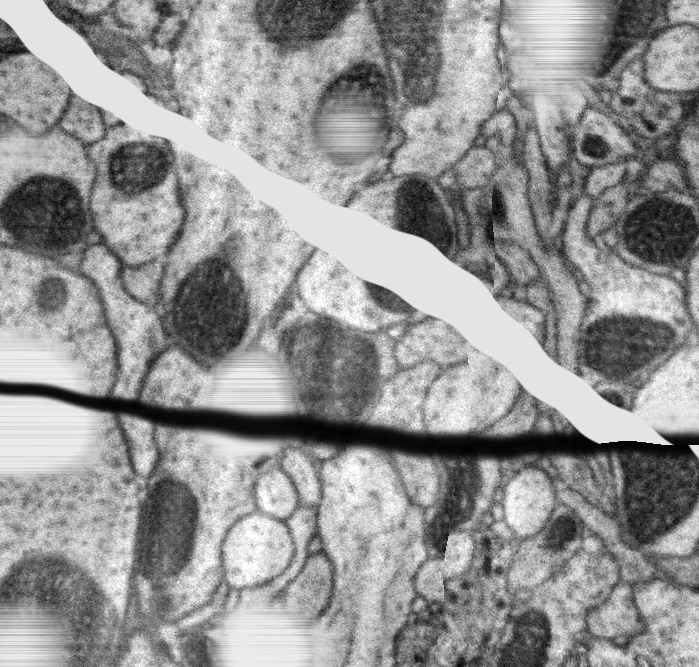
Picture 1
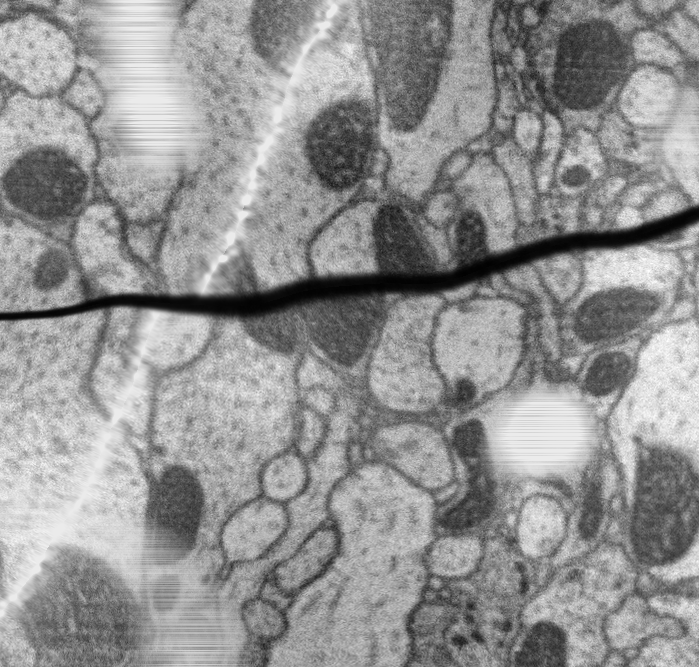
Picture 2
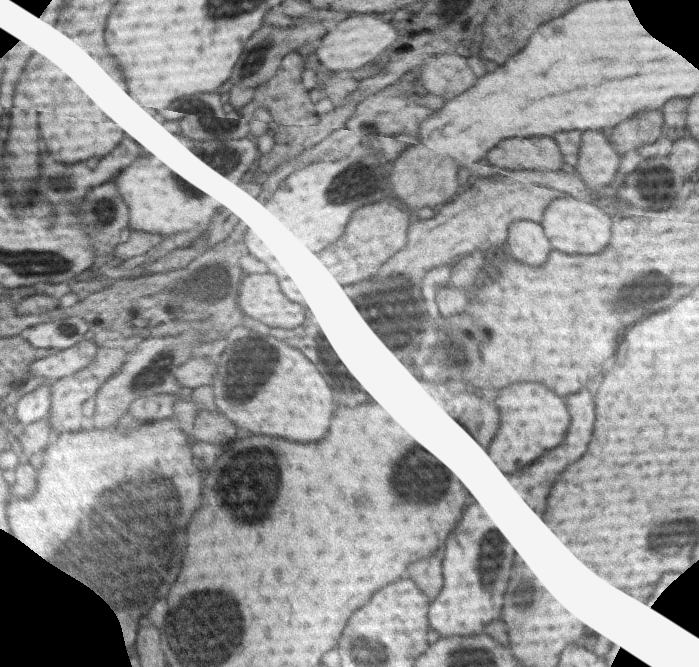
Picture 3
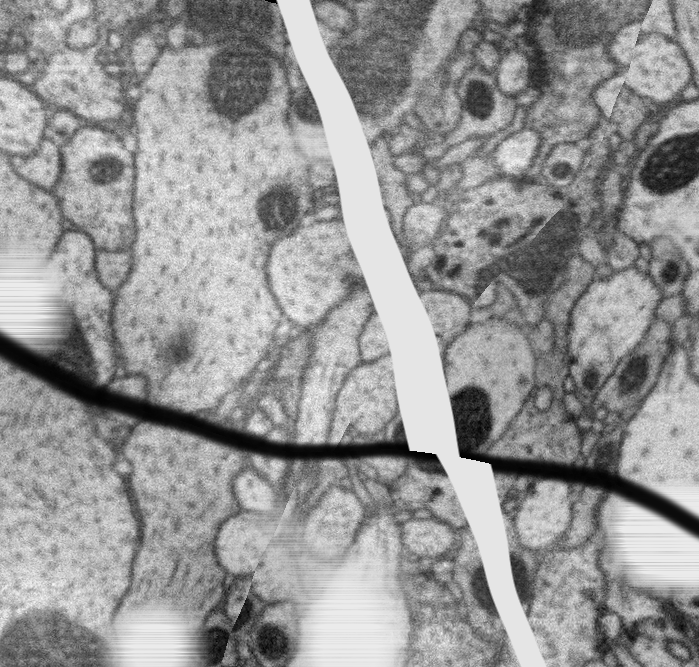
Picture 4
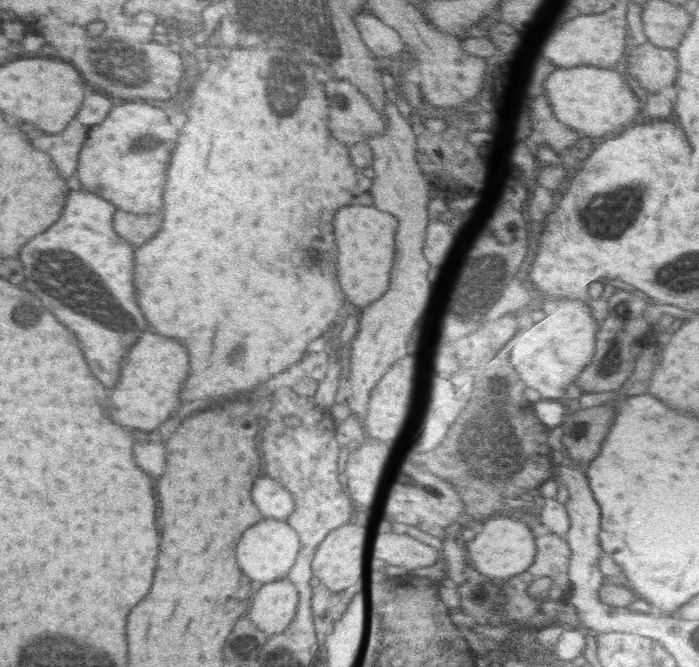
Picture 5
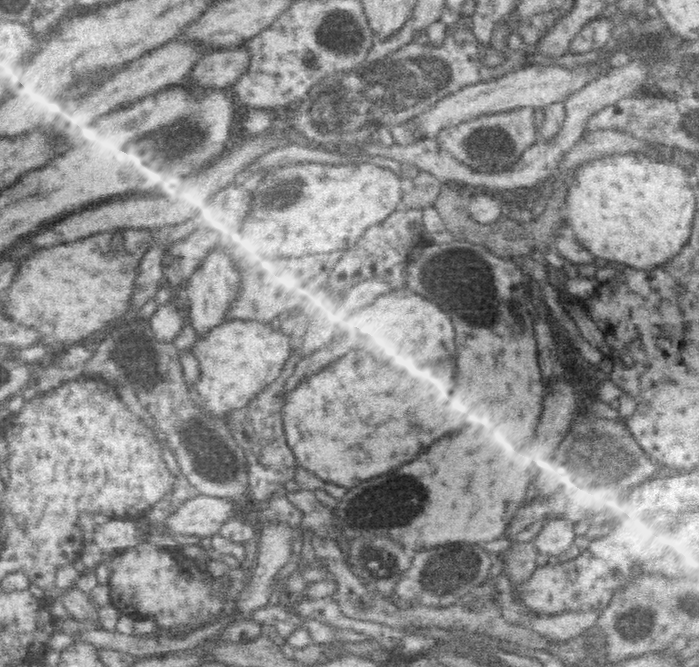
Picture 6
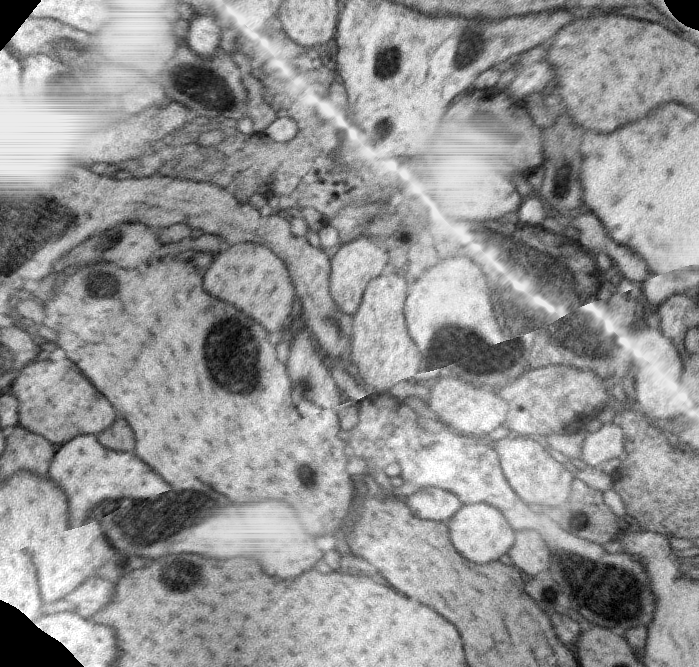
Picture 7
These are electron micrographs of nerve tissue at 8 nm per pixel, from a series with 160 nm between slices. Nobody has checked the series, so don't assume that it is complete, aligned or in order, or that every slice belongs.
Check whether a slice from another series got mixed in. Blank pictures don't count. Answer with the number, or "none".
6

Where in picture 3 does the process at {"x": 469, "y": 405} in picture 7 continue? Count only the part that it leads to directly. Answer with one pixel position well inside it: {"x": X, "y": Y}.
{"x": 424, "y": 174}

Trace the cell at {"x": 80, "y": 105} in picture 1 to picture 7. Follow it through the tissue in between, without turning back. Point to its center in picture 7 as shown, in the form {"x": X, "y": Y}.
{"x": 24, "y": 448}

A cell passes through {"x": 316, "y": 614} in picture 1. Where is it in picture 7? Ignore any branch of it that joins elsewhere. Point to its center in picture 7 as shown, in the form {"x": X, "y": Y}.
{"x": 538, "y": 477}

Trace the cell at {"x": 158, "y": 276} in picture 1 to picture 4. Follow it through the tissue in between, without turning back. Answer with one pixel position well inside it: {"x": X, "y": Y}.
{"x": 112, "y": 269}

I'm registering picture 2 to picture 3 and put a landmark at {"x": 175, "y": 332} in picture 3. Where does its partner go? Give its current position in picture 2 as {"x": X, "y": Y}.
{"x": 485, "y": 246}

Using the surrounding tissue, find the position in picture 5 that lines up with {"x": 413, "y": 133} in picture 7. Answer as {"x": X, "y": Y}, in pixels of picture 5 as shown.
{"x": 553, "y": 295}

